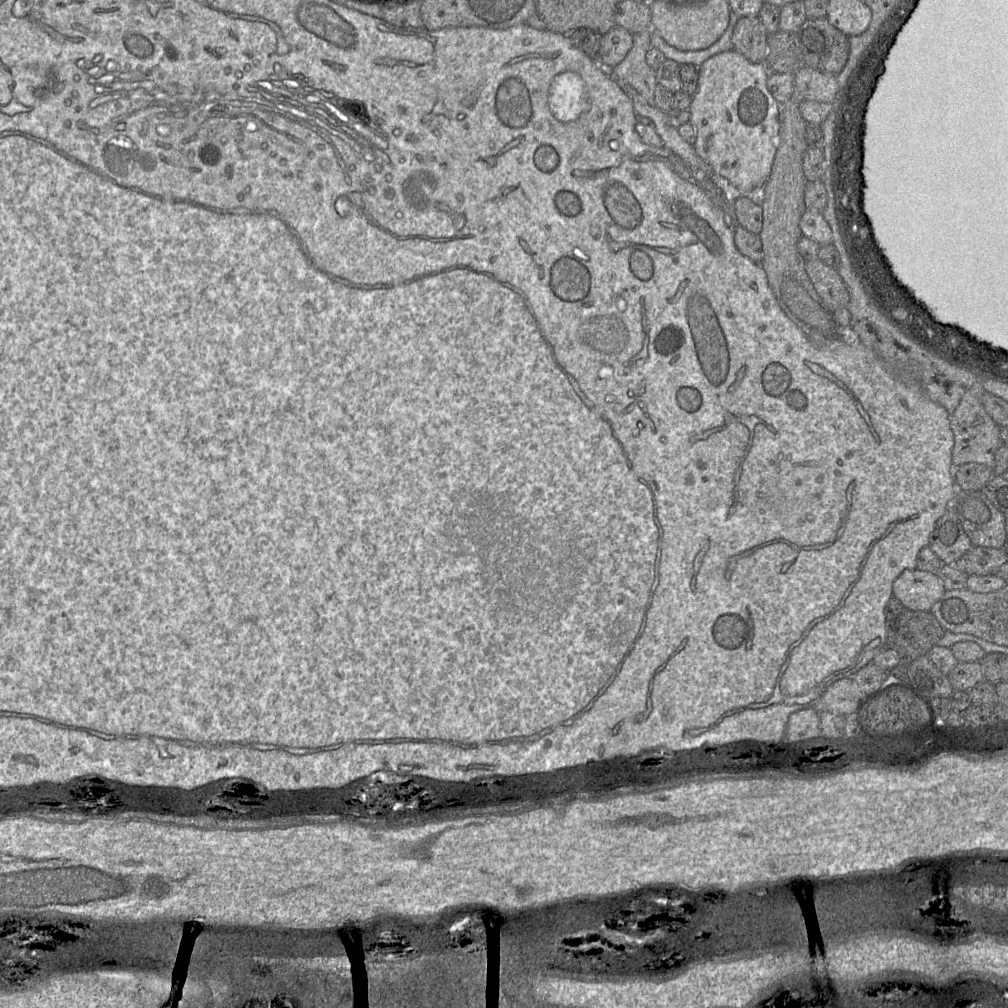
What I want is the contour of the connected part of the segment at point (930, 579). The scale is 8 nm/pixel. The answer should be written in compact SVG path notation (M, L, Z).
M904 570L893 582L892 593L901 604L913 611L930 611L944 595L945 588L937 573Z

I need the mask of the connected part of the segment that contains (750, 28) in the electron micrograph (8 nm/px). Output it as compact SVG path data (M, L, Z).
M758 16L739 17L731 36L733 49L751 62L764 63L768 34Z

